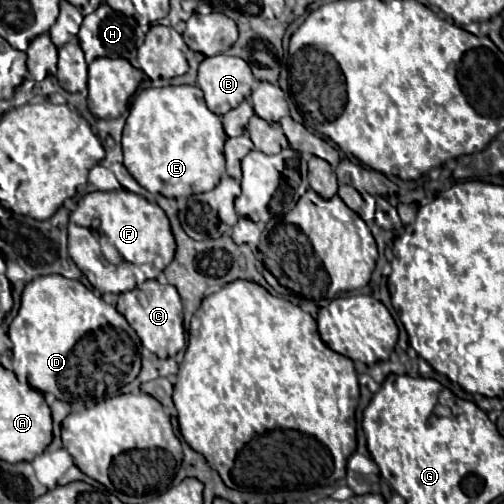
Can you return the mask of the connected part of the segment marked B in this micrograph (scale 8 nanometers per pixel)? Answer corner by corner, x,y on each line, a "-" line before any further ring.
219,54
199,64
197,86
205,92
209,110
219,116
239,106
251,94
253,80
249,64
237,56

